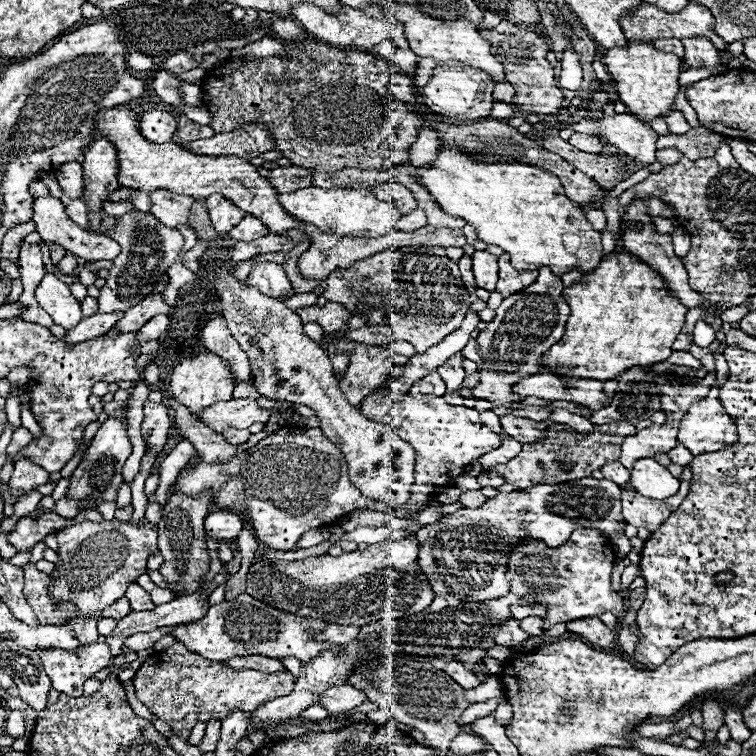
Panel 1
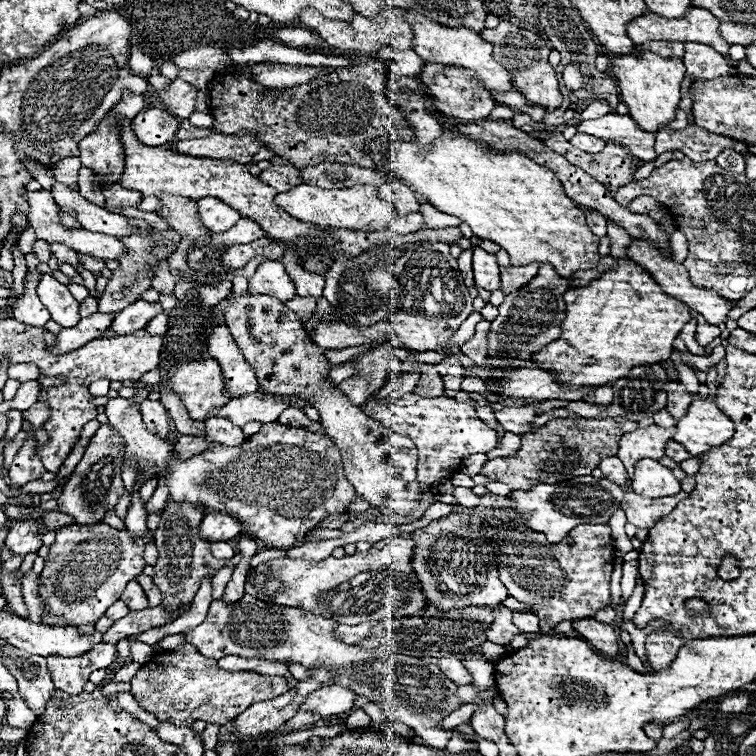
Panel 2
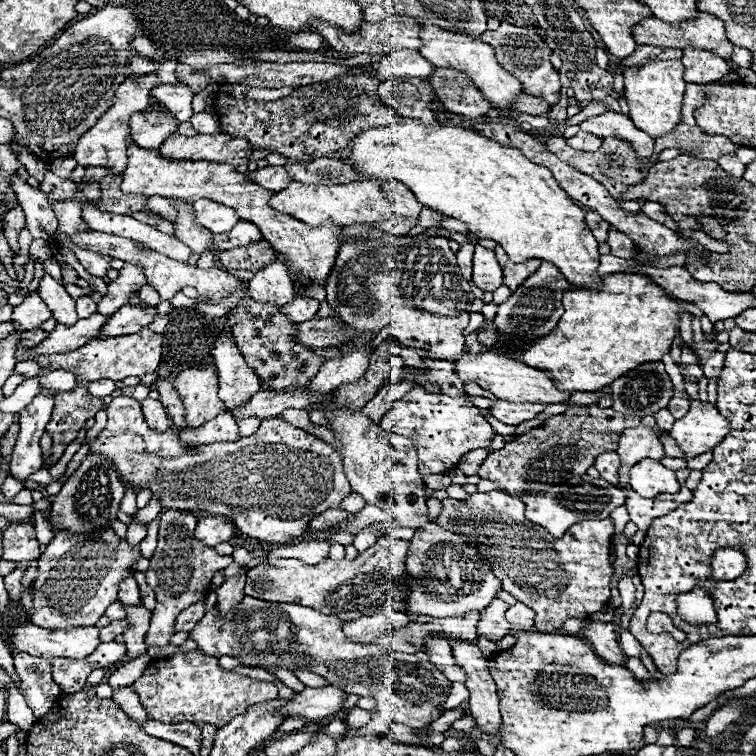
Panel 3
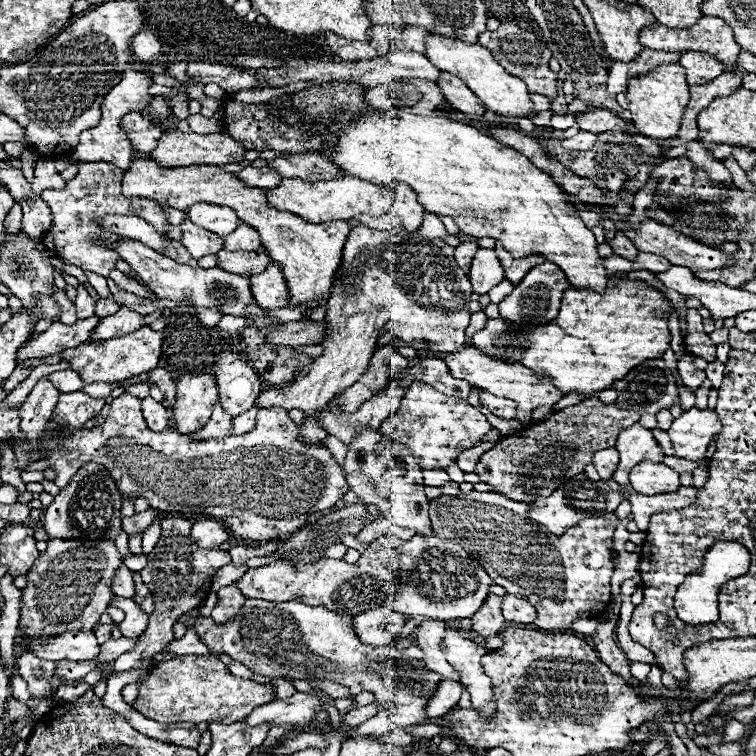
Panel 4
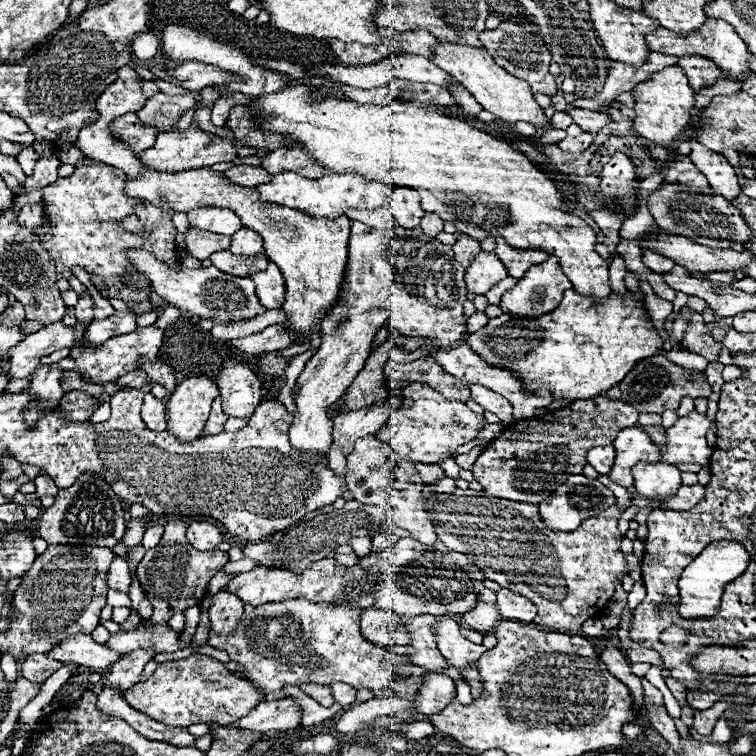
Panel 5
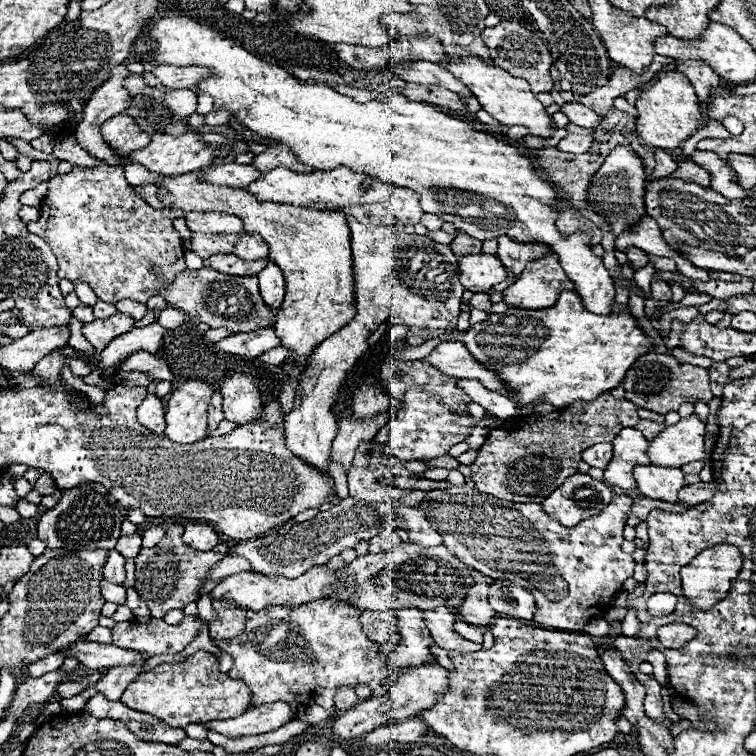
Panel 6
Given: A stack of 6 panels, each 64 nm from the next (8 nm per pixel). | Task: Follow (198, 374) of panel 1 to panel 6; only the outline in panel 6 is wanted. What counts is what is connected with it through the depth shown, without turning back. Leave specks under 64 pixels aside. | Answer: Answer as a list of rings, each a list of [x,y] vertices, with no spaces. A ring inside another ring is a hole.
[[[200,380],[180,384],[166,402],[166,430],[164,434],[178,444],[192,444],[202,440],[208,430],[208,404],[214,386]]]

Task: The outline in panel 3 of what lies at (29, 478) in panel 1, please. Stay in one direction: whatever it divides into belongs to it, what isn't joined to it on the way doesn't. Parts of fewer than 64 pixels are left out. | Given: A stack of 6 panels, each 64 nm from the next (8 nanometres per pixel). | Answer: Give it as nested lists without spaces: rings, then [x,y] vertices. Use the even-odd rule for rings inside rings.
[[[42,388],[32,404],[20,410],[20,434],[10,460],[10,474],[20,482],[26,482],[28,476],[42,470],[44,460],[38,442],[46,430],[46,424],[50,422],[52,406],[54,398],[50,396],[50,390]]]

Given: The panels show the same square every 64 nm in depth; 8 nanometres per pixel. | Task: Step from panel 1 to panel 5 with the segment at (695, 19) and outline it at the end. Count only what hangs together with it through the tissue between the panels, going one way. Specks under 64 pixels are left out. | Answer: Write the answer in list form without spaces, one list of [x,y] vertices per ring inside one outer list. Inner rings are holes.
[[[706,18],[706,22],[696,32],[690,32],[690,34],[670,32],[660,26],[654,32],[646,34],[646,44],[654,52],[662,52],[662,54],[670,54],[670,56],[706,56],[712,62],[716,62],[720,66],[720,70],[724,74],[728,74],[730,78],[744,80],[750,74],[750,70],[748,70],[750,52],[748,52],[746,44],[742,44],[742,38],[734,32],[734,28],[728,22],[718,20],[718,18]]]

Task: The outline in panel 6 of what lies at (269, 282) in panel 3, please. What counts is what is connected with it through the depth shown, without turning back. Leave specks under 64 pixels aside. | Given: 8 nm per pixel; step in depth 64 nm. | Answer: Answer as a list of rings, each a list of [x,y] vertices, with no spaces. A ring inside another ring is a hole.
[[[270,262],[262,272],[256,274],[260,280],[260,294],[262,300],[270,306],[270,310],[278,310],[284,300],[284,276],[280,268]]]

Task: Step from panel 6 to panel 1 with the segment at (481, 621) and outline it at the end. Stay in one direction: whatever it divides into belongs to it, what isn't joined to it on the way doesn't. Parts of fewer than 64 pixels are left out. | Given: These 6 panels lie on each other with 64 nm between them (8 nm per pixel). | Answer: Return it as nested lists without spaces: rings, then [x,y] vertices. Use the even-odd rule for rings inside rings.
[[[510,618],[506,620],[500,628],[498,628],[498,634],[494,634],[494,640],[500,644],[500,646],[506,646],[506,648],[514,648],[514,646],[520,646],[522,642],[526,642],[530,636],[520,628],[518,620]]]

